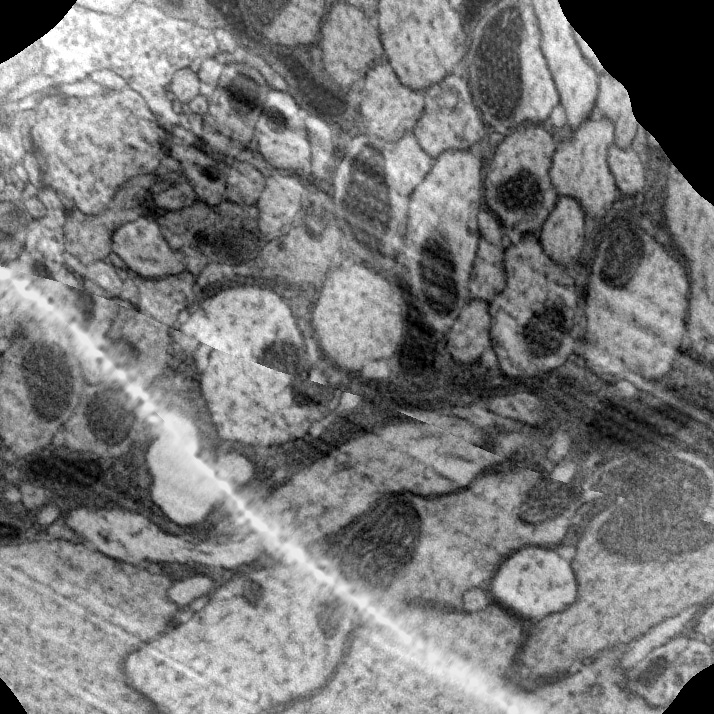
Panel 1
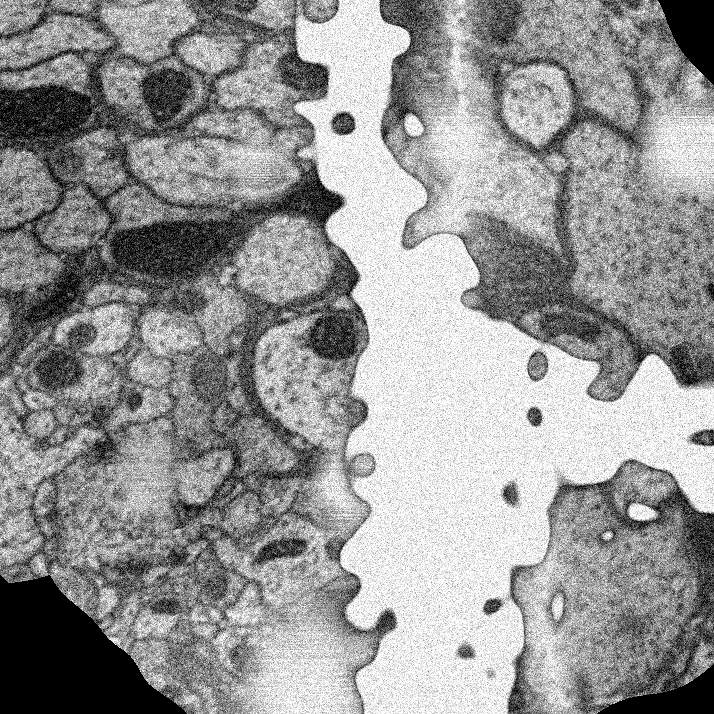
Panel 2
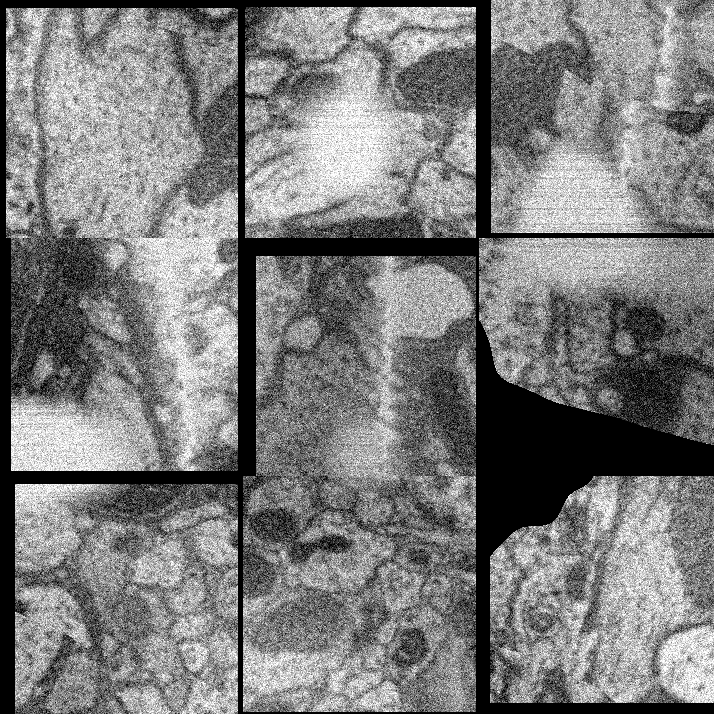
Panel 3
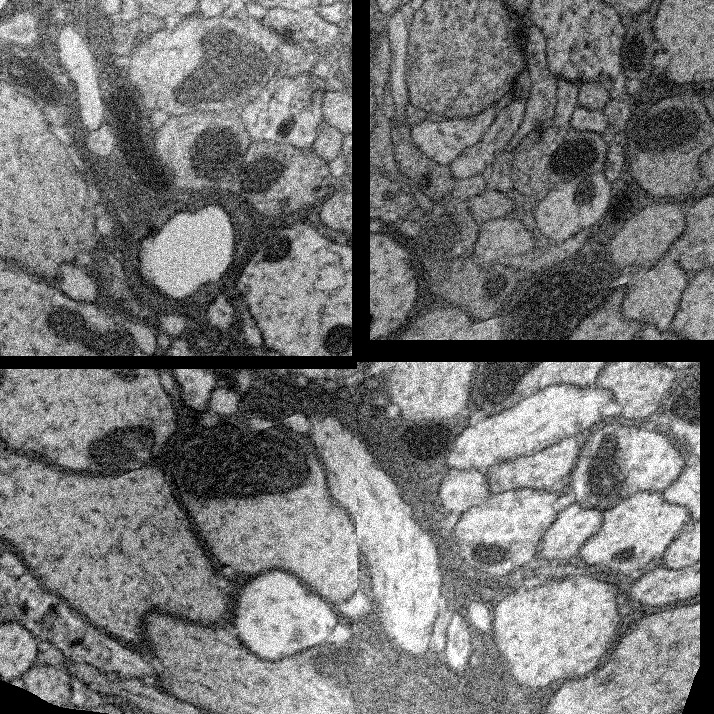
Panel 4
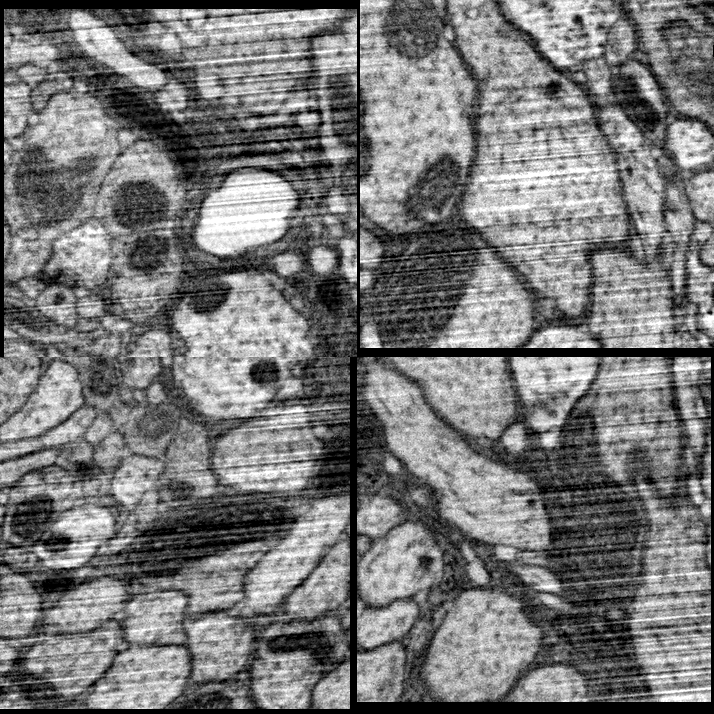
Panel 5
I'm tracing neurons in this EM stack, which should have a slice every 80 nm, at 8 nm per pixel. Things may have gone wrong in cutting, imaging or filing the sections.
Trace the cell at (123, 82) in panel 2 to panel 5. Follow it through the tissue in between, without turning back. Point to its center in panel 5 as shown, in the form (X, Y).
(292, 657)

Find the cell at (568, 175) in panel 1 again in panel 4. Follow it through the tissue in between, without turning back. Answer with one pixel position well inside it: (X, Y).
(634, 533)

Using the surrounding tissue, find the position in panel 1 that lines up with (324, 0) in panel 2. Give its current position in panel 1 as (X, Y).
(615, 360)

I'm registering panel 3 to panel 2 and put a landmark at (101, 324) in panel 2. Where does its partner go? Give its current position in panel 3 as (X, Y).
(225, 536)

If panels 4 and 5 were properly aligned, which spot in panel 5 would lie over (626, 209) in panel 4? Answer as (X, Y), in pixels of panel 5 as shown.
(58, 589)

